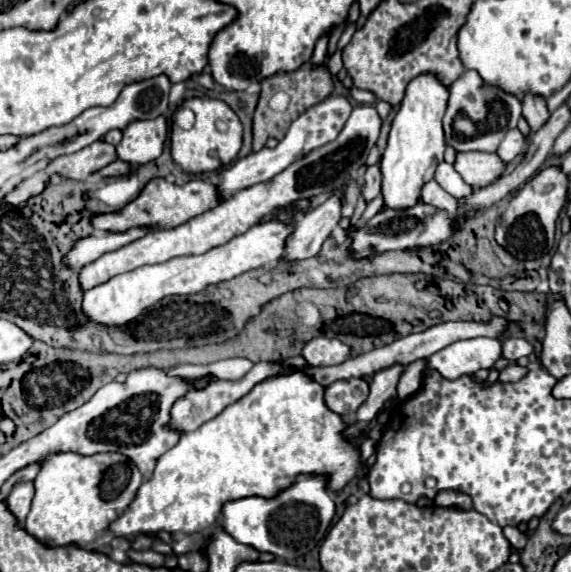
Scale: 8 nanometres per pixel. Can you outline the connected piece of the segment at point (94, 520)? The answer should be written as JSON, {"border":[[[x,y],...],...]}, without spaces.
{"border":[[[56,453],[42,465],[34,479],[36,495],[24,529],[48,547],[70,543],[86,547],[108,531],[108,523],[124,513],[142,481],[140,469],[122,453]]]}

